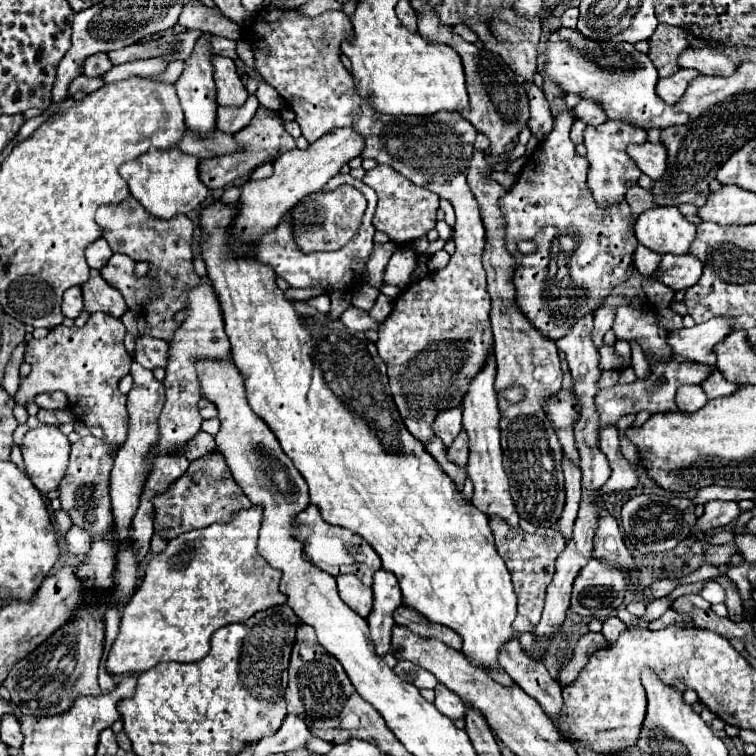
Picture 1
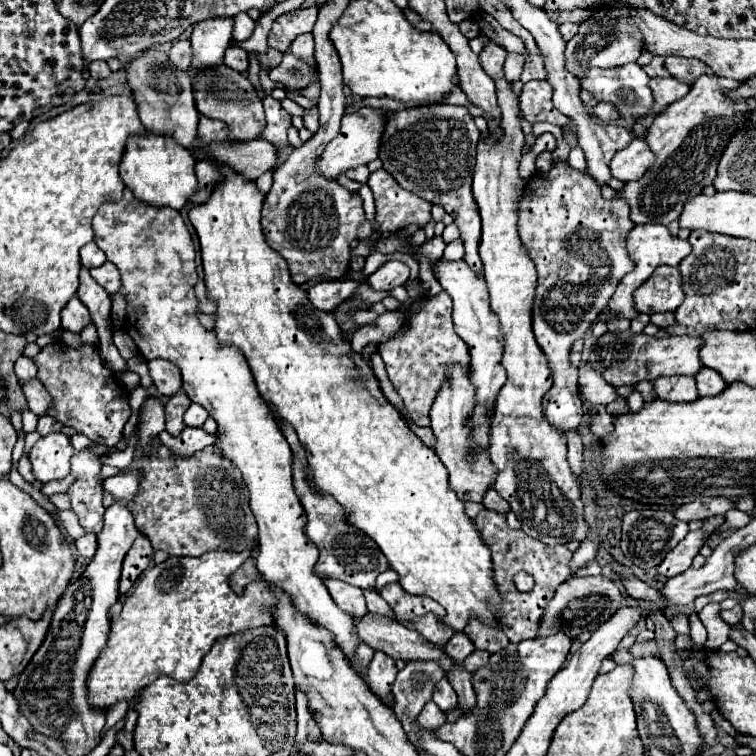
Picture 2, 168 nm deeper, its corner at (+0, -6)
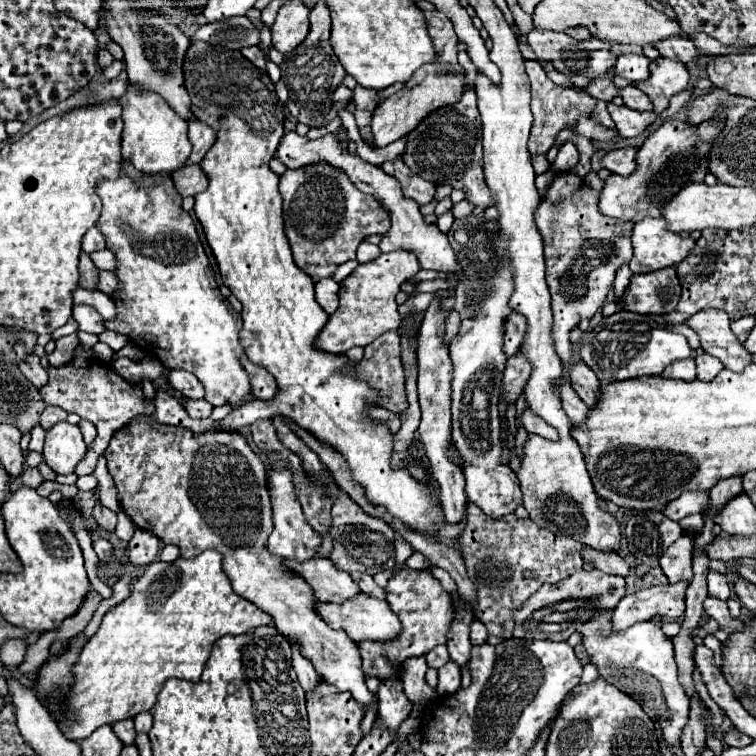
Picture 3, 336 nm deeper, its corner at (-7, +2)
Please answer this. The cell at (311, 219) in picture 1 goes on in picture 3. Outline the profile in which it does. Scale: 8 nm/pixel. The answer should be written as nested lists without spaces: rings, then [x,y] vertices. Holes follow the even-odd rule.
[[[326,163],[302,167],[302,169],[286,169],[280,177],[280,193],[284,199],[284,231],[290,241],[294,263],[312,277],[312,281],[320,281],[324,277],[332,277],[338,265],[356,259],[358,245],[370,235],[384,235],[390,229],[390,215],[384,207],[372,197],[354,187],[344,171],[338,171]]]

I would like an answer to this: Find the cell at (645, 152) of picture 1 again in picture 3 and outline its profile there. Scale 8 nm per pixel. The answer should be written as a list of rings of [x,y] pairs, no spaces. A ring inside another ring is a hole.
[[[634,147],[616,149],[616,151],[610,151],[608,155],[604,155],[602,161],[600,161],[600,165],[602,165],[604,169],[608,169],[610,173],[614,173],[614,175],[626,177],[626,175],[630,175],[630,173],[634,171],[634,167],[636,167],[634,157],[636,157],[636,149],[634,149]]]

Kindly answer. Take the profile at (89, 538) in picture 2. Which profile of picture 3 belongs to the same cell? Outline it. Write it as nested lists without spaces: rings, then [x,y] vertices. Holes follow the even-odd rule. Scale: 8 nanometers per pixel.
[[[98,537],[98,539],[94,541],[94,551],[96,551],[96,555],[100,557],[100,561],[108,561],[108,559],[112,557],[114,547],[112,547],[112,543],[110,543],[110,541],[106,541],[106,539]]]

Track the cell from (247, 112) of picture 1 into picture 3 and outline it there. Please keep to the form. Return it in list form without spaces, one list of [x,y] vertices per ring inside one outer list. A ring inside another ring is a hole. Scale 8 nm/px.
[[[190,119],[188,139],[192,143],[192,153],[190,153],[188,161],[186,161],[186,165],[194,165],[194,163],[200,163],[202,157],[206,155],[206,151],[214,145],[216,135],[214,135],[214,129],[206,127],[204,123],[200,123],[196,119]]]

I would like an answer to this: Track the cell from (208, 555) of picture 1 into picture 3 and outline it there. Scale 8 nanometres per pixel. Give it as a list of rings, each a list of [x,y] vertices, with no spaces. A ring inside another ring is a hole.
[[[210,549],[194,559],[178,557],[174,563],[152,563],[132,585],[130,597],[104,615],[100,629],[90,637],[86,647],[82,647],[78,663],[74,663],[74,683],[64,693],[66,699],[62,709],[54,711],[60,731],[66,735],[66,739],[80,741],[90,737],[102,725],[114,725],[142,711],[150,711],[156,703],[160,687],[168,679],[176,677],[192,683],[200,681],[202,669],[216,639],[224,635],[242,635],[248,629],[262,625],[274,625],[270,615],[232,591],[230,579],[222,571],[220,559],[222,555]]]

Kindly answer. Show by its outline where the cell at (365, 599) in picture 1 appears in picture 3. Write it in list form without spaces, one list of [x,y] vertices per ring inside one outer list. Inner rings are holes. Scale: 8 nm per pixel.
[[[312,557],[302,563],[296,559],[284,559],[284,567],[300,575],[310,585],[316,601],[342,603],[360,593],[352,577],[346,571],[336,569],[330,559]]]

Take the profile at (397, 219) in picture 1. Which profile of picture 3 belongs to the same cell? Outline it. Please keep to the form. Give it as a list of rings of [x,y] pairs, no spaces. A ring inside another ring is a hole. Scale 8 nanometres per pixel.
[[[402,159],[386,161],[386,163],[382,163],[382,169],[388,175],[396,177],[400,181],[400,185],[402,185],[404,195],[410,197],[410,199],[414,199],[418,205],[426,205],[426,203],[430,203],[434,199],[434,193],[436,193],[434,183],[424,181],[422,177],[418,177],[416,173],[412,173]]]

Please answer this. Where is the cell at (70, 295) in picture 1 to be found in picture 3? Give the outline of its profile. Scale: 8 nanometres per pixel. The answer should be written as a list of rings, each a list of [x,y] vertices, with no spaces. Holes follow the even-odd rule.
[[[74,305],[72,317],[78,321],[80,331],[94,333],[94,335],[100,335],[104,331],[102,315],[94,307],[90,307],[90,305]]]

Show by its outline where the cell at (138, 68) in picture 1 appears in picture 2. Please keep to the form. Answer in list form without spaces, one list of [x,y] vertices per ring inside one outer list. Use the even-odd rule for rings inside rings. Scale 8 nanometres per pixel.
[[[183,39],[175,41],[173,51],[171,51],[171,63],[177,69],[185,71],[189,67],[189,61],[191,61],[191,45],[189,45],[189,41],[183,41]]]

